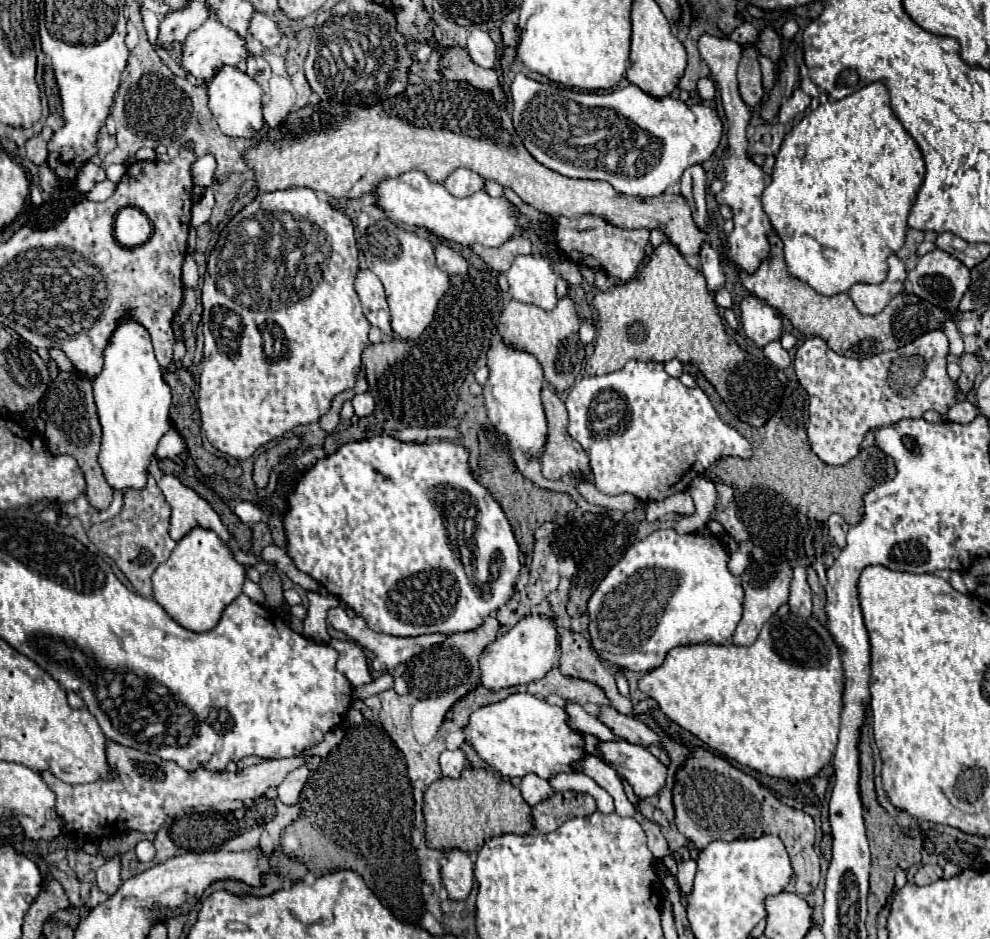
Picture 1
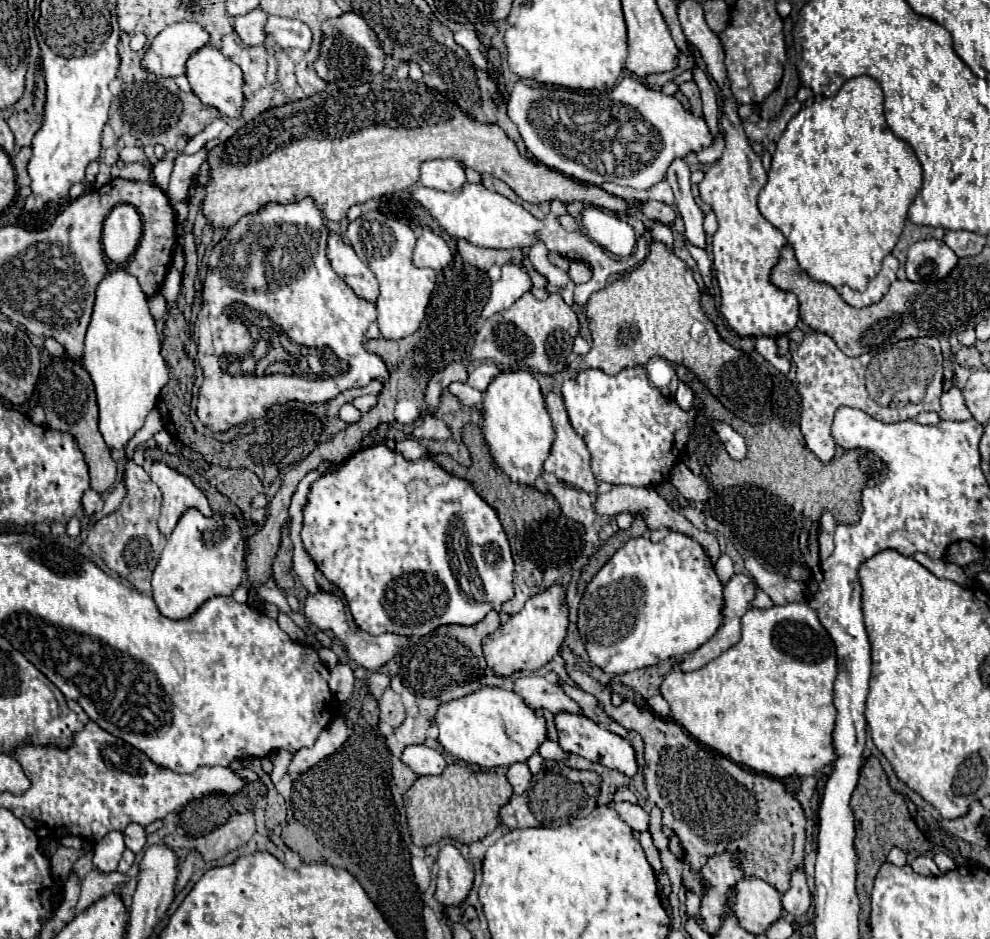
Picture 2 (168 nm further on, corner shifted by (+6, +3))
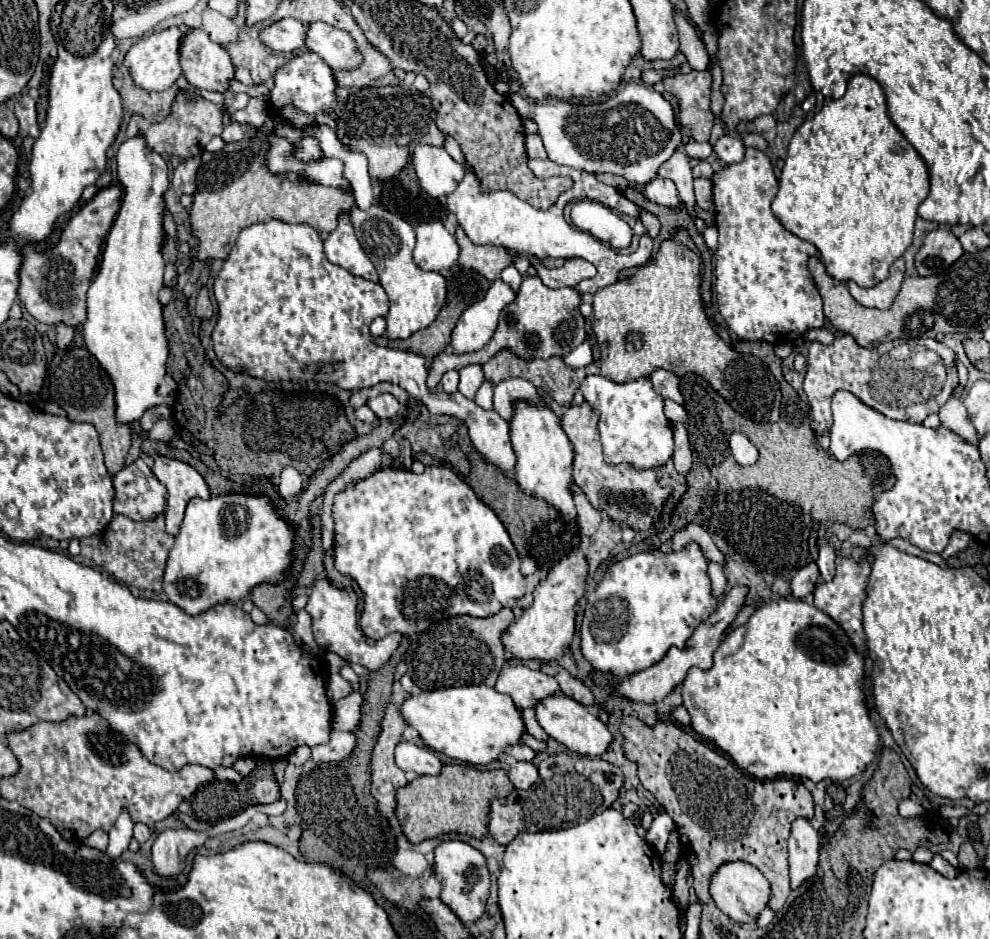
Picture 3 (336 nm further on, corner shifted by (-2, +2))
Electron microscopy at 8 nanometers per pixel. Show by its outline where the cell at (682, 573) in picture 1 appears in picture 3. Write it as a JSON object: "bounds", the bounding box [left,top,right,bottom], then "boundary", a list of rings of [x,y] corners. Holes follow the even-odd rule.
{"bounds":[580,543,718,677],"boundary":[[[696,543],[686,545],[680,553],[636,553],[614,563],[606,571],[596,591],[588,595],[588,605],[580,629],[584,659],[598,671],[626,677],[658,663],[672,645],[682,649],[694,629],[704,623],[718,607],[718,599],[714,599],[710,591],[710,577],[706,567],[708,559]]]}

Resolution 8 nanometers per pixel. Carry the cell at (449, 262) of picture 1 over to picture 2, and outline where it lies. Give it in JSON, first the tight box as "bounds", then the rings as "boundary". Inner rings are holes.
{"bounds":[414,228,452,270],"boundary":[[[424,228],[414,248],[414,264],[418,268],[442,270],[450,262],[452,262],[452,252],[444,242],[444,238],[434,234],[430,228]]]}

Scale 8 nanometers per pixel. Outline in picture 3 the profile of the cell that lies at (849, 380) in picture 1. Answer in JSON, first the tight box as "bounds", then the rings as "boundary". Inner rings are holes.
{"bounds":[804,335,958,433],"boundary":[[[842,335],[832,345],[812,343],[808,349],[808,371],[806,371],[806,379],[804,379],[804,393],[808,395],[816,433],[830,431],[830,427],[832,427],[830,401],[832,401],[834,391],[838,391],[838,389],[852,391],[860,401],[864,401],[866,405],[884,413],[890,419],[922,423],[930,413],[938,413],[938,409],[946,403],[946,399],[956,389],[956,385],[958,385],[958,375],[956,375],[954,351],[950,351],[948,347],[944,347],[942,343],[938,343],[934,339],[896,339],[896,341],[882,343],[874,349],[864,349],[856,343],[856,339],[852,335]]]}

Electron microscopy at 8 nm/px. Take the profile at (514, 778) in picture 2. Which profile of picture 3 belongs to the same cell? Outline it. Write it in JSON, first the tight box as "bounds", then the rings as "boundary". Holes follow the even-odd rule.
{"bounds":[508,761,538,789],"boundary":[[[518,761],[510,767],[508,777],[516,789],[530,789],[538,781],[538,769],[532,763]]]}

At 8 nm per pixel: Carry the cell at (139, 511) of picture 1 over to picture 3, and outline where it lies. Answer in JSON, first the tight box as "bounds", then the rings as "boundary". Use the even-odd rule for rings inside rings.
{"bounds":[94,515,174,593],"boundary":[[[114,515],[112,523],[104,531],[100,545],[94,551],[94,563],[108,571],[118,583],[138,589],[150,589],[162,593],[162,575],[168,561],[168,551],[174,543],[174,537],[164,531],[164,517],[154,521],[132,521],[124,515]]]}

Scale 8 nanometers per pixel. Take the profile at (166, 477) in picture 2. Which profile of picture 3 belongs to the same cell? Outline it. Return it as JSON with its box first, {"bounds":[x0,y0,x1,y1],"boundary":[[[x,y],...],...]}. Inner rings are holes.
{"bounds":[154,457,210,535],"boundary":[[[156,457],[154,475],[158,477],[160,483],[166,485],[168,489],[168,509],[166,509],[166,531],[170,535],[176,535],[184,517],[186,503],[192,497],[202,497],[208,499],[210,491],[200,473],[190,467],[184,461],[168,459],[168,457]]]}

